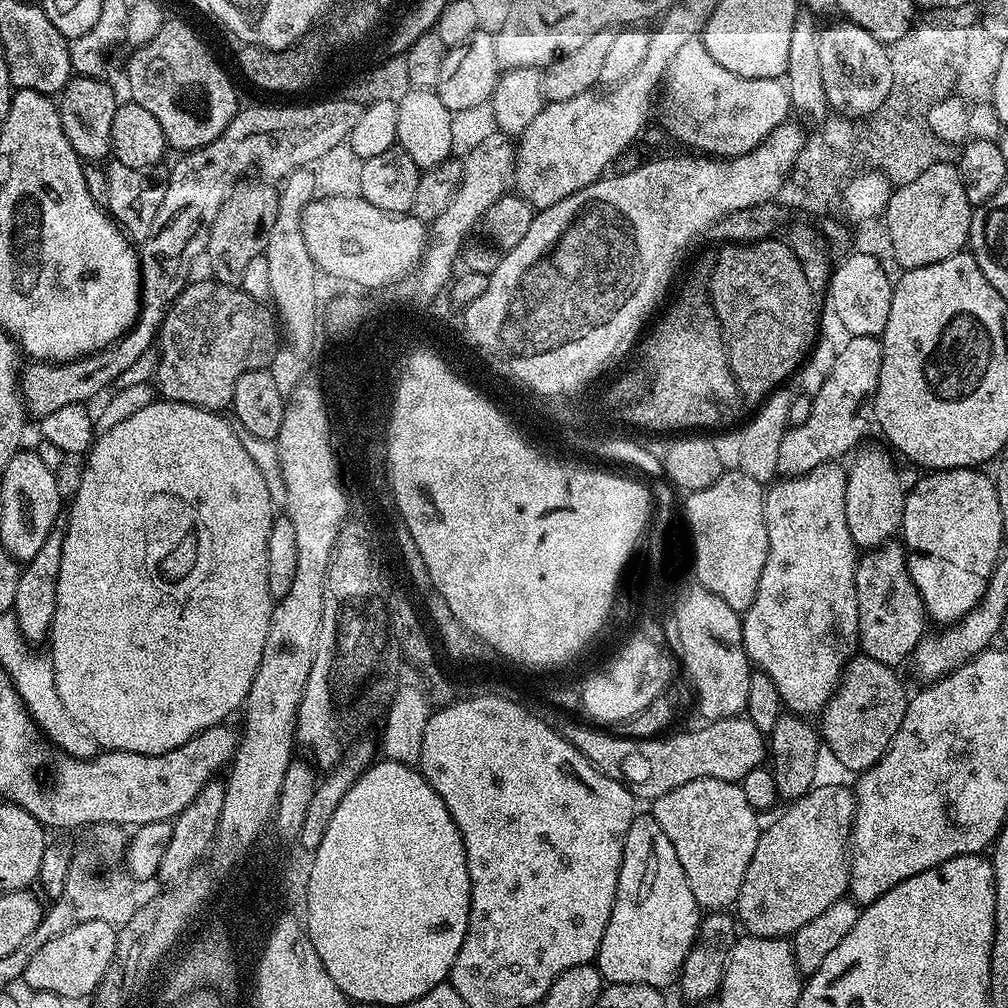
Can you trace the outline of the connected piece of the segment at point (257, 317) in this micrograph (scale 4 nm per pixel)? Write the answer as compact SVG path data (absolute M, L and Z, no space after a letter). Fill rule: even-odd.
M215 279L189 283L164 314L158 333L157 366L154 388L163 399L177 400L219 413L227 409L234 398L238 378L250 370L267 369L273 363L278 349L278 323L273 309L267 303L250 298L239 287L217 284Z

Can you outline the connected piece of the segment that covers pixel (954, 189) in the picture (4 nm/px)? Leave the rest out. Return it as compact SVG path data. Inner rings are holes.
M941 162L930 166L914 182L893 187L888 204L882 213L883 226L889 234L890 256L896 259L901 269L907 270L918 266L930 266L965 251L972 225L974 205L966 198L966 186L962 186L960 169L955 163Z

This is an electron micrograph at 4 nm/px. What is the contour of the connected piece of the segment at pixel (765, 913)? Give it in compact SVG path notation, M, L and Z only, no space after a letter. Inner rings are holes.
M820 782L785 808L769 828L767 825L761 831L734 905L742 928L744 923L743 931L750 936L791 937L848 892L846 841L856 817L855 791Z

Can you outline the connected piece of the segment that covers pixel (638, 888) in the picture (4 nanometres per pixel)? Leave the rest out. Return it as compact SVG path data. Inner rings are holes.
M650 814L633 816L624 843L614 910L595 959L600 975L608 984L649 984L663 989L679 977L701 919L702 909L690 894L690 882L686 882L670 838Z

